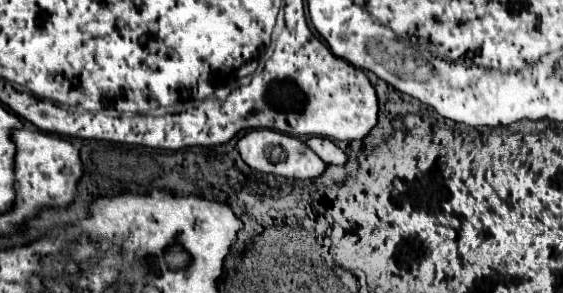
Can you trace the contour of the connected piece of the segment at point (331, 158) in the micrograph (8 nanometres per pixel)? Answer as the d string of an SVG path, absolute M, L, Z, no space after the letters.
M312 136L306 140L306 144L326 162L326 164L338 164L344 166L348 162L348 156L344 150L340 150L330 138L322 138L322 136Z

